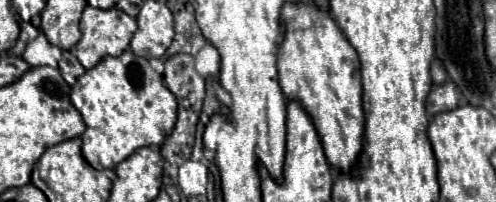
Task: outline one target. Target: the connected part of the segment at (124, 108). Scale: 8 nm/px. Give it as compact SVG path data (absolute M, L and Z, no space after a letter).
M126 49L118 57L104 57L96 67L86 71L82 79L78 79L78 83L72 85L70 101L80 111L86 123L86 131L82 133L82 155L96 170L114 169L120 161L128 159L138 147L162 145L162 141L174 129L176 115L178 115L176 97L164 85L162 75L158 75L150 67L148 59L134 55L132 49Z

